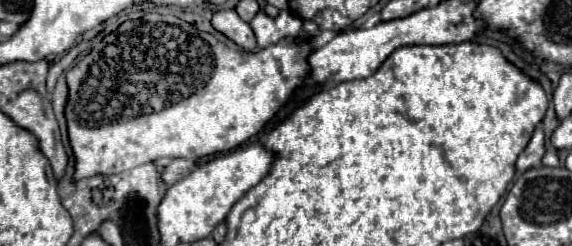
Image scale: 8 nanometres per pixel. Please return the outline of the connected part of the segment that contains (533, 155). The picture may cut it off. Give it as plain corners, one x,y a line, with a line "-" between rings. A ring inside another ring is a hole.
537,126
535,132
533,132
531,142
529,142
527,148
519,154
517,170
519,170
519,172
525,172
525,170
529,170
529,168
539,166
543,154
545,154
545,132
543,132
541,126

